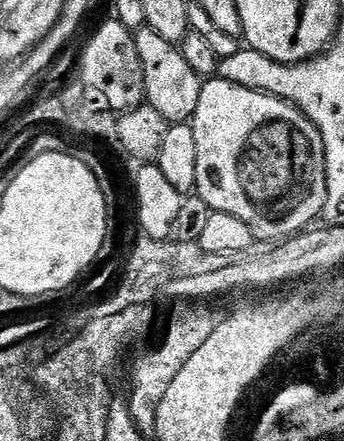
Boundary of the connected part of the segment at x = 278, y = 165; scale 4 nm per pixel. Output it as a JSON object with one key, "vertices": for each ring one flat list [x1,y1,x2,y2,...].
{"vertices":[[213,76,200,87,198,108,193,112,190,125,194,132,194,141,198,144,198,176,196,177,195,193,200,195,210,210,226,213,248,225,256,240,268,242,266,244,279,244,287,239,293,239,302,234,313,225,316,217,324,214,324,205,328,203,328,177,326,176,326,156,320,129,304,115,293,102,287,102,273,94,263,94,261,90,251,90,238,84,230,84,225,78]]}

